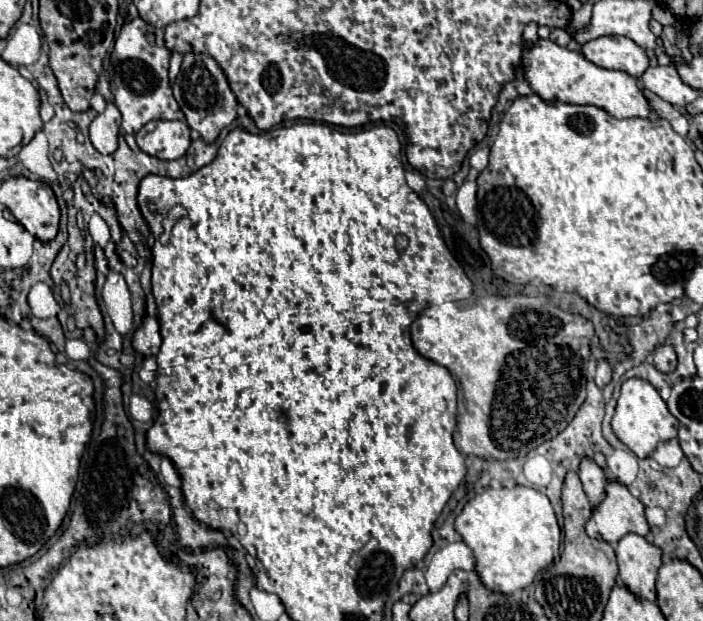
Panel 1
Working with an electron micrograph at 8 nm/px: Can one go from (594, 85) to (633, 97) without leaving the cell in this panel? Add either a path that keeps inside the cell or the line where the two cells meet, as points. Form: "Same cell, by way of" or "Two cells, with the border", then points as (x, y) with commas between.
Same cell, by way of (611, 95)

